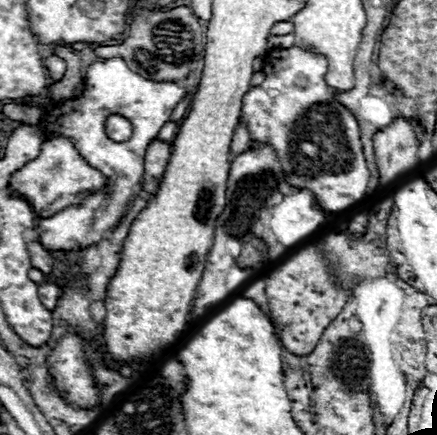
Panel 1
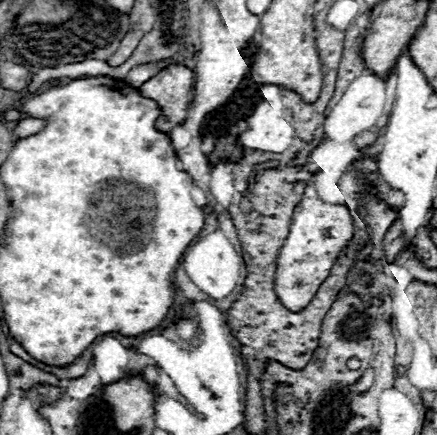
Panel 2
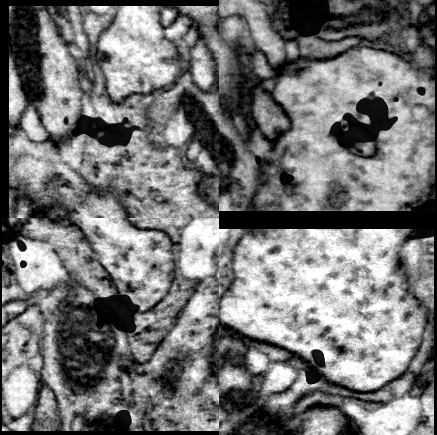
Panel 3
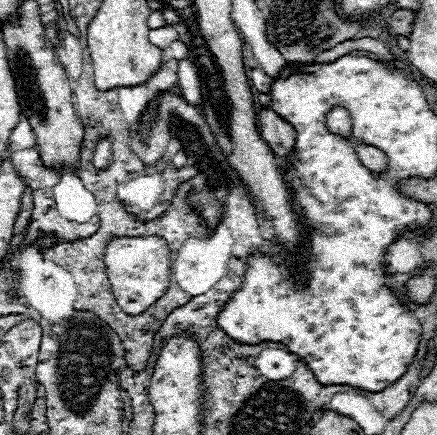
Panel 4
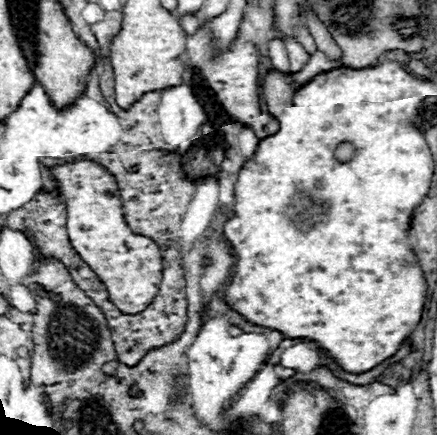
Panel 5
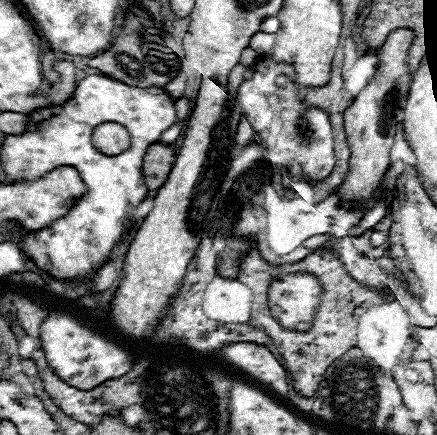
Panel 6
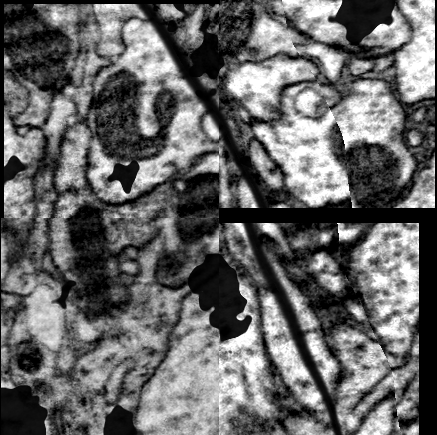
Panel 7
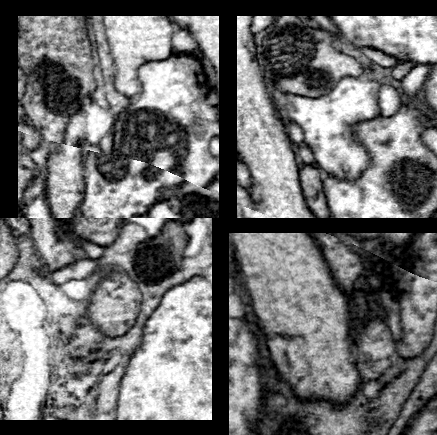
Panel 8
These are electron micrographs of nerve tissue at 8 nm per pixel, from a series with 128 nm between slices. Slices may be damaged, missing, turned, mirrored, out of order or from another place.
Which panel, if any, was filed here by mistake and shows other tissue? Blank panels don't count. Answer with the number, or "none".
none

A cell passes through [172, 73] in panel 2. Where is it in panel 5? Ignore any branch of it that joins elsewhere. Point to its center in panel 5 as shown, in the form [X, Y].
[278, 95]

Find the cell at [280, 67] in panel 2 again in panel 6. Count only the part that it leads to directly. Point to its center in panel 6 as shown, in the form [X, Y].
[311, 21]

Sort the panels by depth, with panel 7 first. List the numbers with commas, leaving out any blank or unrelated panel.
7, 8, 1, 6, 4, 3, 5, 2

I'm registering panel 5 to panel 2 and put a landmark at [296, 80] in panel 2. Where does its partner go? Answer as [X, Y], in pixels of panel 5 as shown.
[148, 87]

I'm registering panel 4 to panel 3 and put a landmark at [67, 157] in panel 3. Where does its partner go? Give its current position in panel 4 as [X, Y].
[59, 151]

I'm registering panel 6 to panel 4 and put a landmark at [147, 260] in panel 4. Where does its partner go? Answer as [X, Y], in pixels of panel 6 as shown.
[288, 292]

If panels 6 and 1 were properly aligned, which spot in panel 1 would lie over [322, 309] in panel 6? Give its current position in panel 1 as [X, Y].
[310, 264]

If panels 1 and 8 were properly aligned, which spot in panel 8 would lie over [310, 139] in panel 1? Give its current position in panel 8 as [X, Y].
[162, 147]

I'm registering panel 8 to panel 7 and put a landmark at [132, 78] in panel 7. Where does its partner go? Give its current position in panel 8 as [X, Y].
[148, 113]

